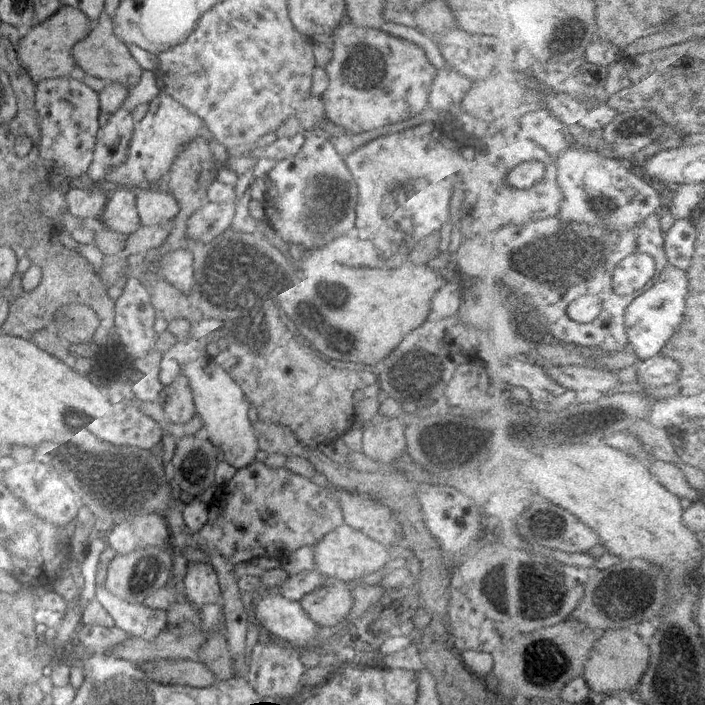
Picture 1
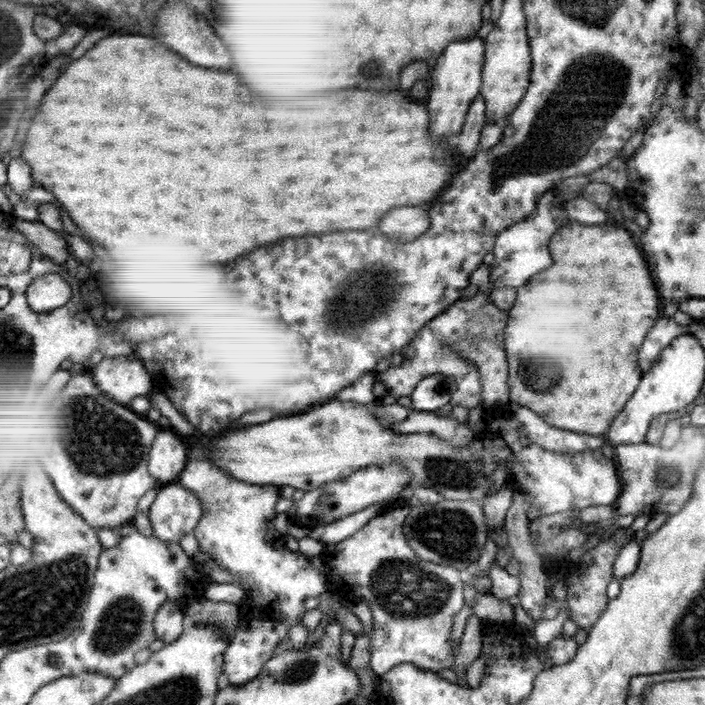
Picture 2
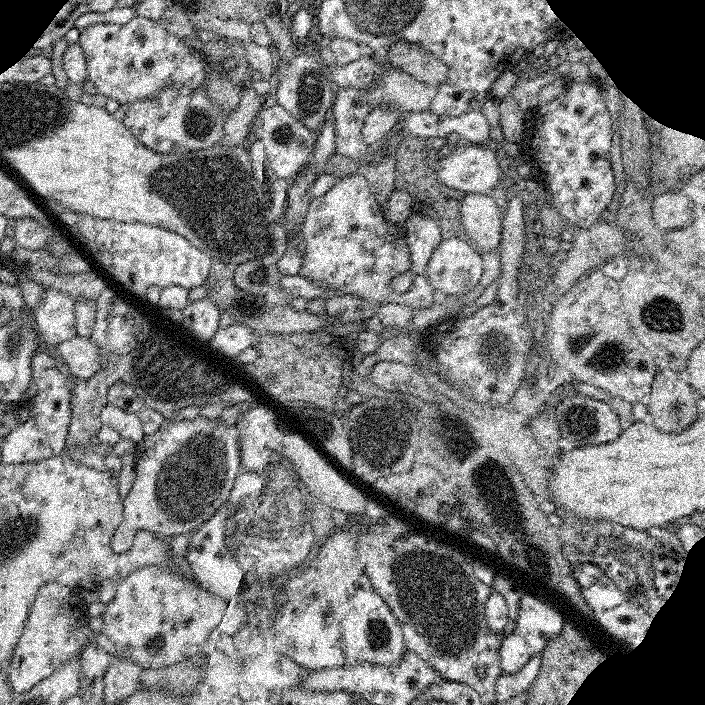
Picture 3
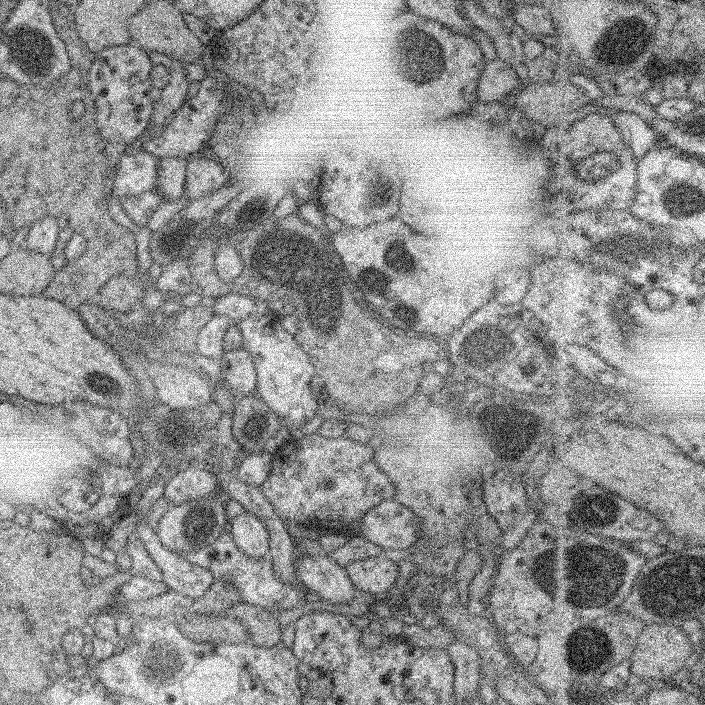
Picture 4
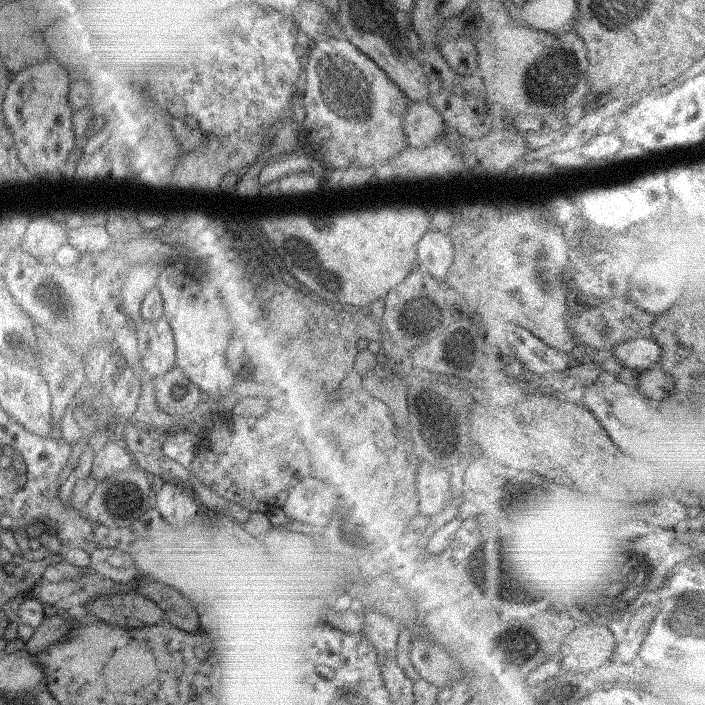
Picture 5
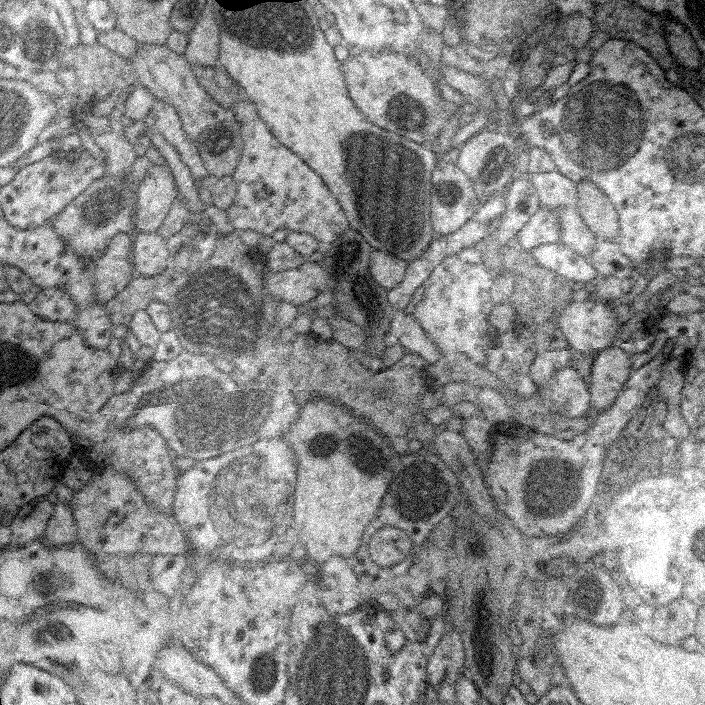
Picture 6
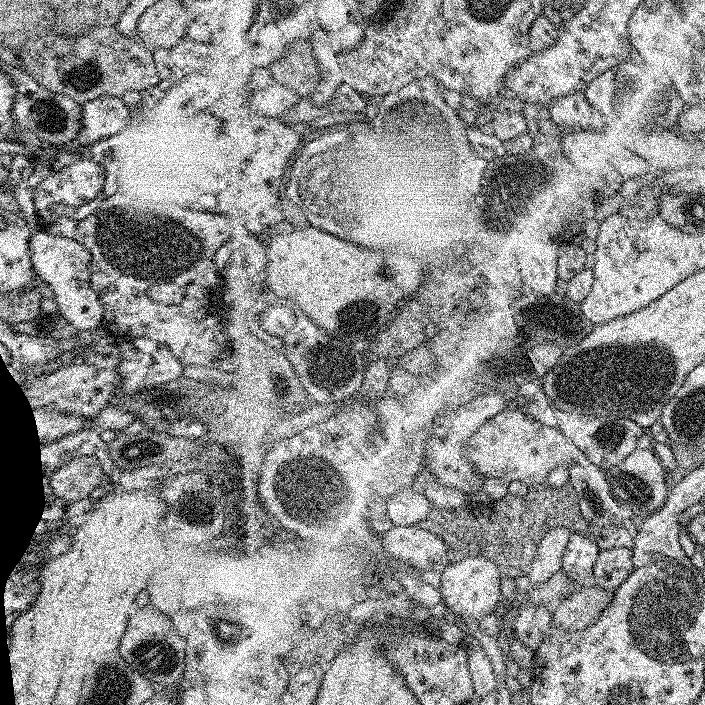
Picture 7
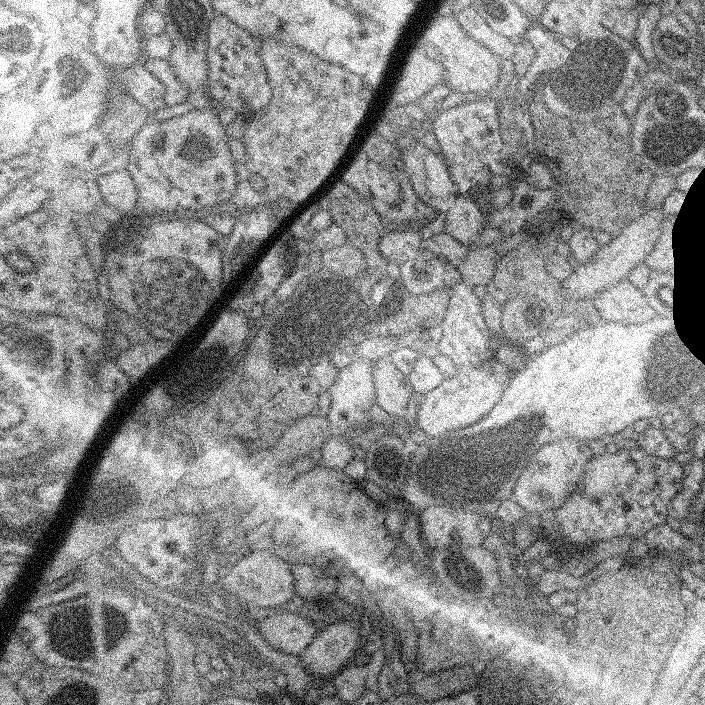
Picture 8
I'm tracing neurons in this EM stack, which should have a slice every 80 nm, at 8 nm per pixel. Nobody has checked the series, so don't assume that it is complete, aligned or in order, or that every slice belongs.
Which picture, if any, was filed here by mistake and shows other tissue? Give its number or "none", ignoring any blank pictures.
2

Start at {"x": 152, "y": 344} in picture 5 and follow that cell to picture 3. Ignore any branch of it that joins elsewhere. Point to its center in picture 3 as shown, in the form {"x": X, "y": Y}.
{"x": 199, "y": 320}

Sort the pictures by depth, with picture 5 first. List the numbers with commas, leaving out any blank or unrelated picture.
5, 4, 1, 8, 3, 6, 7

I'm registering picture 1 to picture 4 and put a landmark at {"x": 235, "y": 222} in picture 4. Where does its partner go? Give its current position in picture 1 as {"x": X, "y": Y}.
{"x": 191, "y": 244}

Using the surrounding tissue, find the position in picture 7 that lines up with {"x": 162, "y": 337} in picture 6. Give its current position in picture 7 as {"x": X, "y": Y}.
{"x": 498, "y": 144}

